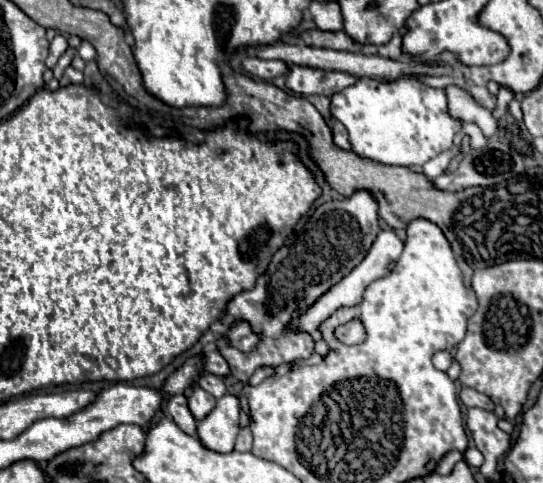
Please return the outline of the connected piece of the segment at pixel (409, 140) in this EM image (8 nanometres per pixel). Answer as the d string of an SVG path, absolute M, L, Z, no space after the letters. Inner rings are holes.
M360 78L354 86L330 98L332 116L348 130L352 152L384 166L422 166L452 146L454 134L462 128L446 110L442 88L430 88L414 78L400 78L384 84L374 78Z

